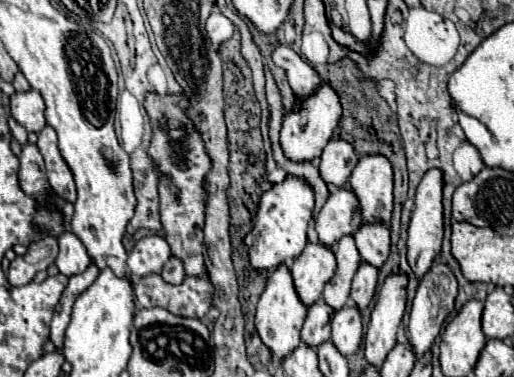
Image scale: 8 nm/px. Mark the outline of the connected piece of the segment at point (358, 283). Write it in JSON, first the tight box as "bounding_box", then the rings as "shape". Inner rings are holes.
{"bounding_box":[351,263,377,309],"shape":[[[361,263],[353,277],[353,287],[351,287],[351,299],[357,305],[357,309],[365,309],[371,303],[375,287],[377,287],[377,269]]]}

